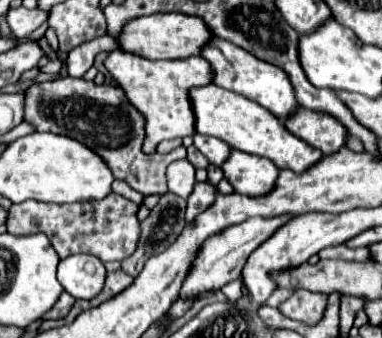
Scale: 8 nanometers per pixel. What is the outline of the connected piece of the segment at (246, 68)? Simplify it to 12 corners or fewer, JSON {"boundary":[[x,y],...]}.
{"boundary":[[215,36],[199,56],[213,84],[279,120],[297,104],[287,74]]}

